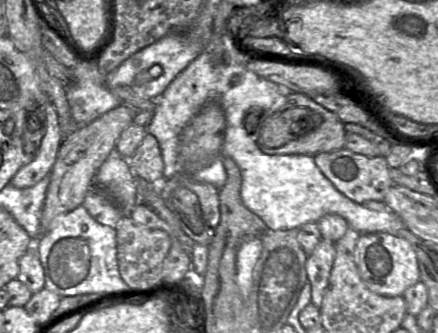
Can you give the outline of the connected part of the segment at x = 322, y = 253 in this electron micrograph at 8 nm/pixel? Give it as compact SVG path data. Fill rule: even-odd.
M321 239L313 253L307 258L306 271L308 282L311 284L312 288L311 303L318 308L321 307L323 302L325 289L329 283L335 256L335 243Z

